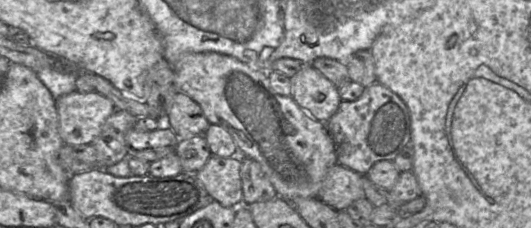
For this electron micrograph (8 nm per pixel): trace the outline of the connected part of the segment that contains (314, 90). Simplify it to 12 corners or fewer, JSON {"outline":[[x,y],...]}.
{"outline":[[312,65],[290,78],[294,101],[327,123],[338,88]]}

